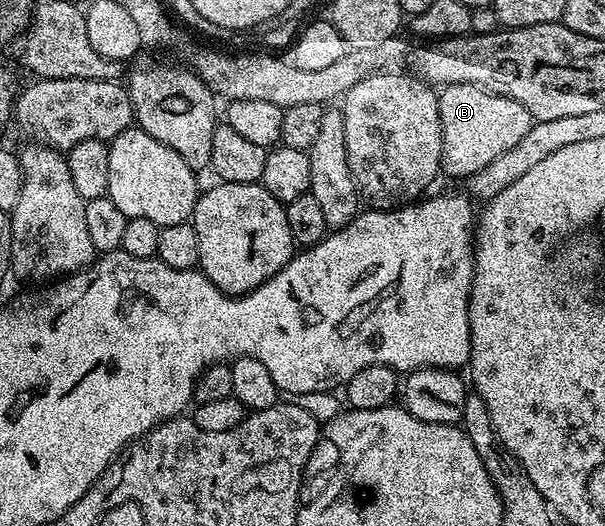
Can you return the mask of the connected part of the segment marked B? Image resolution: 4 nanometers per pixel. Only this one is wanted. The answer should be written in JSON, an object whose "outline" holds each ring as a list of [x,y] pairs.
{"outline":[[[471,83],[441,88],[438,108],[442,130],[442,171],[459,177],[476,173],[483,165],[488,165],[488,161],[512,149],[512,145],[517,145],[524,133],[528,133],[532,122],[528,109],[524,109],[520,101],[493,95]]]}

